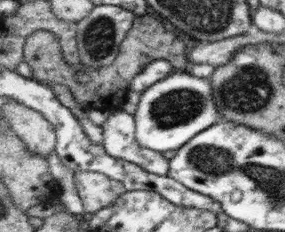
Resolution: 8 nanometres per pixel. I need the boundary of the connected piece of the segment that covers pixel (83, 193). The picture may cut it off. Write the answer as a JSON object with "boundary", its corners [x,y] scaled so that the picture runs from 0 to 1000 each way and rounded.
{"boundary":[[[260,741],[260,793],[298,918],[337,918],[354,897],[386,888],[439,828],[425,784],[361,746]]]}

